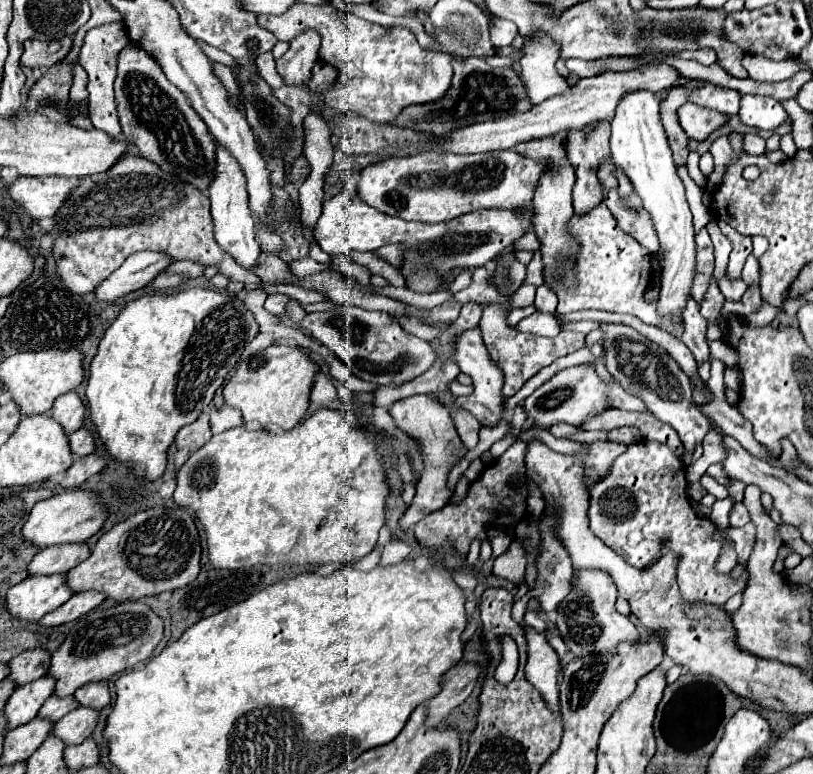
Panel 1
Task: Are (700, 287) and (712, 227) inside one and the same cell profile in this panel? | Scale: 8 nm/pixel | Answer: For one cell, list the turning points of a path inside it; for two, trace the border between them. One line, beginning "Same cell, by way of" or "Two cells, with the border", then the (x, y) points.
Two cells, with the border (705, 228), (707, 229), (714, 245), (715, 267), (713, 272), (713, 278)

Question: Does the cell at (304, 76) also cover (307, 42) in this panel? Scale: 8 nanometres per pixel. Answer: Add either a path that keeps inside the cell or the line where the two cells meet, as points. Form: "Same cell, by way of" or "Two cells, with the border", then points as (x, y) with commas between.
Same cell, by way of (306, 59)

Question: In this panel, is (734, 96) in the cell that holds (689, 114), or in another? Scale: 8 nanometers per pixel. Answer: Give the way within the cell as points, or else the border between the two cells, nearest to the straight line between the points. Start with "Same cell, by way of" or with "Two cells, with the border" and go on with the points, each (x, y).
Two cells, with the border (689, 102), (695, 103), (700, 107), (707, 107), (708, 109), (716, 110), (717, 112), (723, 113), (727, 116)

